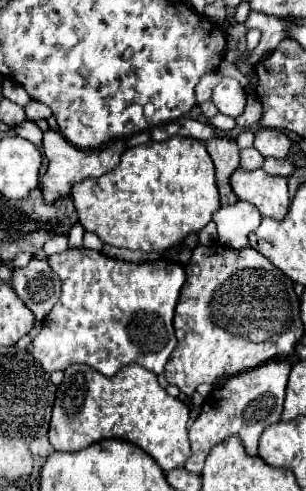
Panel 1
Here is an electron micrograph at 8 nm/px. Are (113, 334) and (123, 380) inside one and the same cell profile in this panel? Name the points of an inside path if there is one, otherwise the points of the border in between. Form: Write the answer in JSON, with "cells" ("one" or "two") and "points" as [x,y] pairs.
{"cells":"two","points":[[92,367],[102,375],[111,378],[118,371],[123,370],[124,367],[132,366],[133,364],[142,366],[145,370],[150,371]]}

